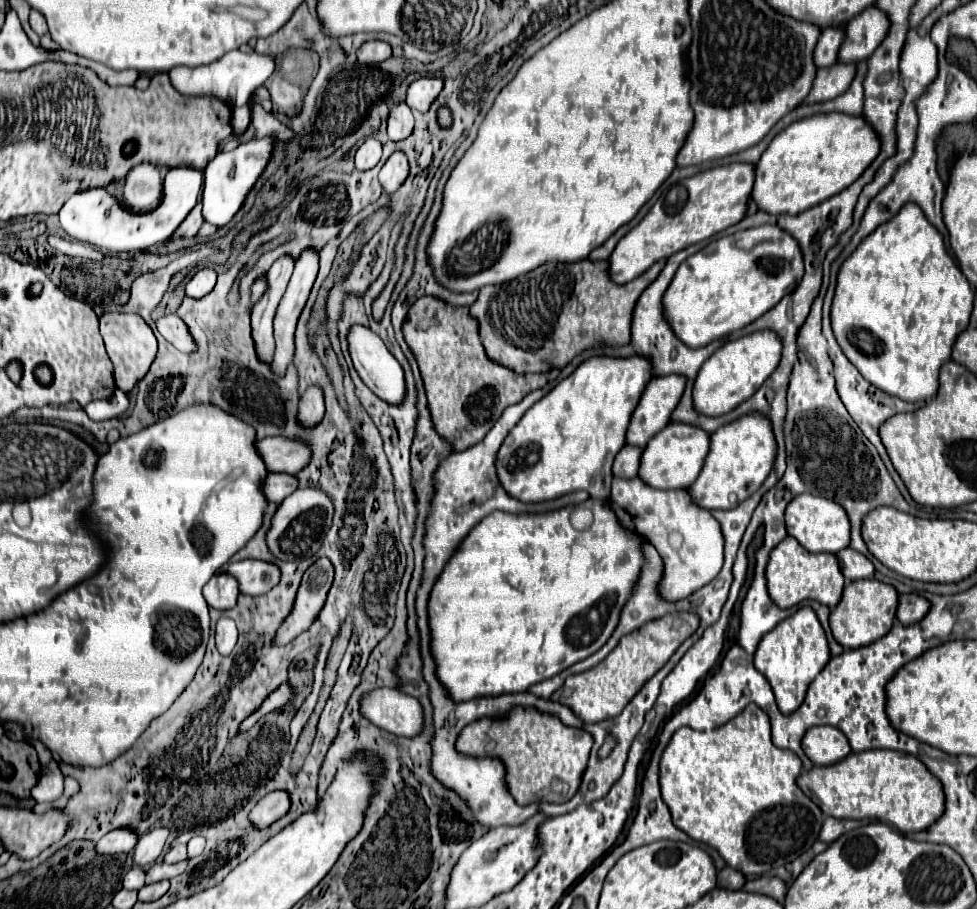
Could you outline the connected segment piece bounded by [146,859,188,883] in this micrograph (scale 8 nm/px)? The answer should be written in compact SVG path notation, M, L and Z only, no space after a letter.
M188 859L186 861L180 861L176 865L166 865L166 863L154 863L148 873L146 873L146 883L154 883L154 881L160 881L160 879L172 879L180 873L184 873L188 867Z

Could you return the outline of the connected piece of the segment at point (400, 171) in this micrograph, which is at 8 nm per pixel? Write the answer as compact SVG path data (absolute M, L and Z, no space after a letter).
M394 151L380 169L380 183L388 193L394 193L408 177L408 161L402 151Z

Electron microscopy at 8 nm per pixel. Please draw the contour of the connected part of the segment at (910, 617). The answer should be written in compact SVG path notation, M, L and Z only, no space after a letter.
M908 593L908 595L900 595L898 597L898 611L896 611L896 619L902 625L912 625L918 623L930 609L930 603L916 595L916 593Z

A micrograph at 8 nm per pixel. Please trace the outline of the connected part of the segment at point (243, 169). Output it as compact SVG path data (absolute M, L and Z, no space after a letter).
M267 137L259 140L250 140L240 144L236 149L225 152L219 151L216 157L207 165L204 172L202 187L202 215L208 223L222 227L232 221L232 217L238 213L240 205L244 203L248 191L264 171L270 151L273 149L275 137Z

